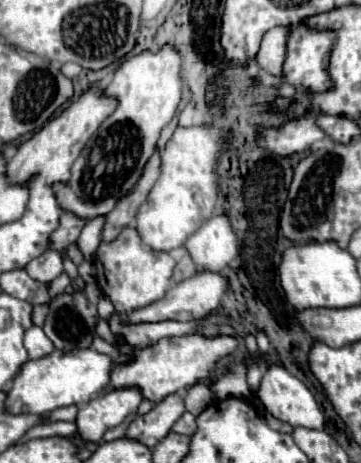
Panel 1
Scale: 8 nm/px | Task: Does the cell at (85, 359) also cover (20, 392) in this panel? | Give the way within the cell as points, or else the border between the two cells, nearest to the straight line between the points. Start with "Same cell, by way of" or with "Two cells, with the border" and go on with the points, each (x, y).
Same cell, by way of (56, 383)

